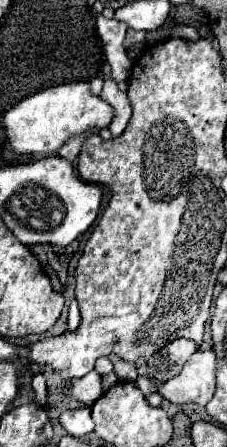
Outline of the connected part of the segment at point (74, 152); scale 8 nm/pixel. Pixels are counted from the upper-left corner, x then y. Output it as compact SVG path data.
M84 133L84 135L78 135L76 139L70 139L70 141L58 151L58 155L60 155L62 159L70 161L70 163L76 163L76 159L78 159L78 155L80 155L80 147L82 147L82 143L84 143L90 135L92 135L92 133Z

